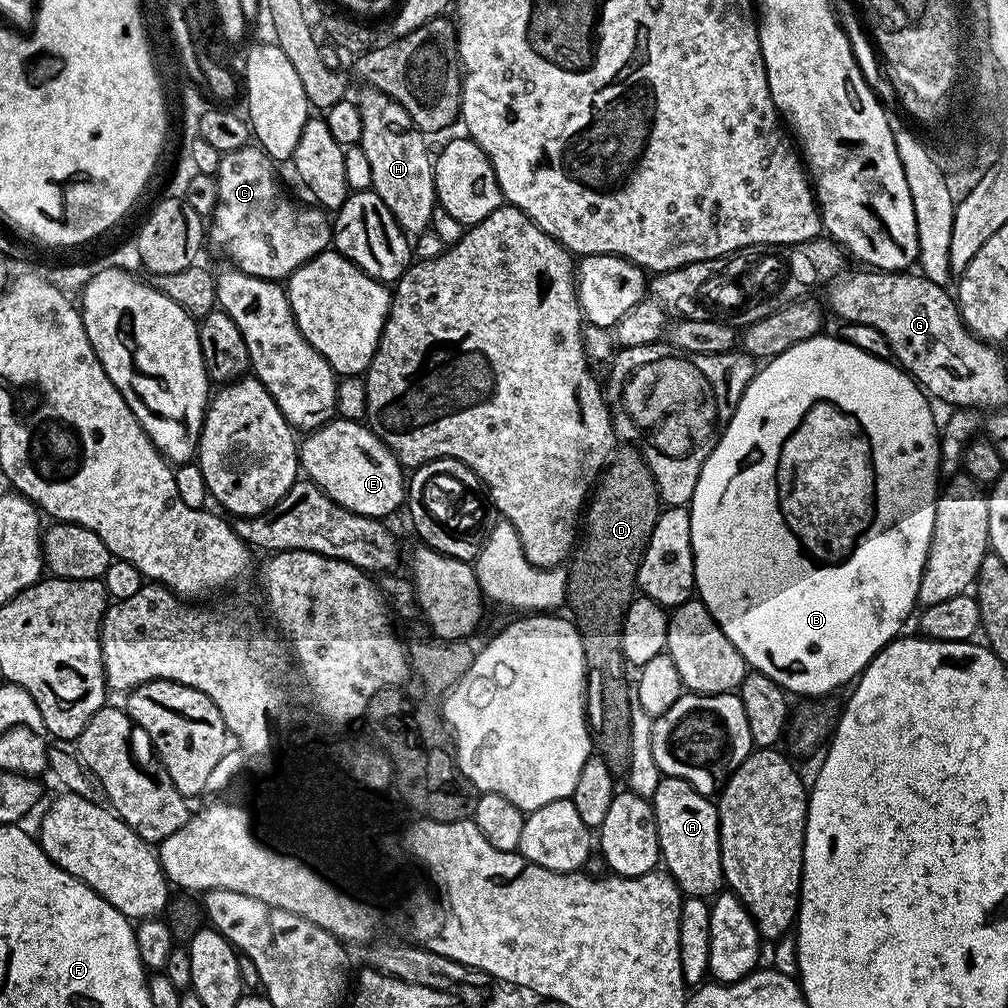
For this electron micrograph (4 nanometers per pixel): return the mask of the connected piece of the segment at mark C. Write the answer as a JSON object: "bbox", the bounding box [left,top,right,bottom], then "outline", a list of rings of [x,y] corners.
{"bbox":[206,142,332,282],"outline":[[[252,142],[223,153],[215,175],[218,202],[207,225],[206,236],[210,244],[221,248],[232,259],[229,261],[239,272],[284,282],[294,270],[332,244],[332,224],[319,207],[307,208],[291,200],[276,177],[275,167],[272,157]]]}

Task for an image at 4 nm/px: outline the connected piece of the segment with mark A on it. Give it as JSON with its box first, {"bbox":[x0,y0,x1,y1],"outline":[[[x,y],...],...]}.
{"bbox":[650,776,725,897],"outline":[[[664,776],[650,799],[658,826],[662,864],[668,875],[685,897],[715,897],[725,887],[717,805],[709,797],[694,790],[690,782],[677,776]]]}

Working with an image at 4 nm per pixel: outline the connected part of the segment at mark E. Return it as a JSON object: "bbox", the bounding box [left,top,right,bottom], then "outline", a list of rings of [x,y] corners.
{"bbox":[298,418,406,518],"outline":[[[333,418],[328,423],[315,428],[299,441],[298,459],[303,475],[316,483],[334,502],[348,511],[358,515],[388,518],[396,507],[403,505],[406,500],[406,472],[396,453],[391,452],[382,441],[372,433],[371,428],[359,420],[341,420]]]}

